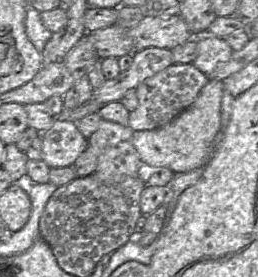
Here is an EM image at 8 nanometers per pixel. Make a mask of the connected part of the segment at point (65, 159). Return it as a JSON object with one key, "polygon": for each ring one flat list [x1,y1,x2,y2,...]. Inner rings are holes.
{"polygon":[[57,117,51,128,41,133,42,160,50,168,73,165,87,148,88,139,78,130,75,123]]}

